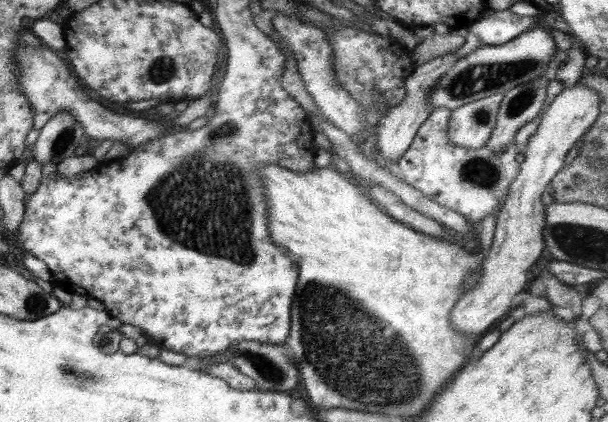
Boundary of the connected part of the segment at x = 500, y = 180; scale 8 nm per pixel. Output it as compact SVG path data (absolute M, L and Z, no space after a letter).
M439 107L431 111L428 120L423 122L416 132L416 137L413 139L411 146L407 148L405 154L396 162L396 172L403 180L407 181L407 184L420 190L431 200L458 212L465 220L469 221L471 226L480 229L480 222L497 211L496 208L499 206L501 198L506 198L505 195L508 194L511 183L519 174L520 163L515 157L519 153L518 146L514 142L507 146L503 152L493 152L488 146L477 149L457 146L447 136L449 119L450 110L448 108Z

